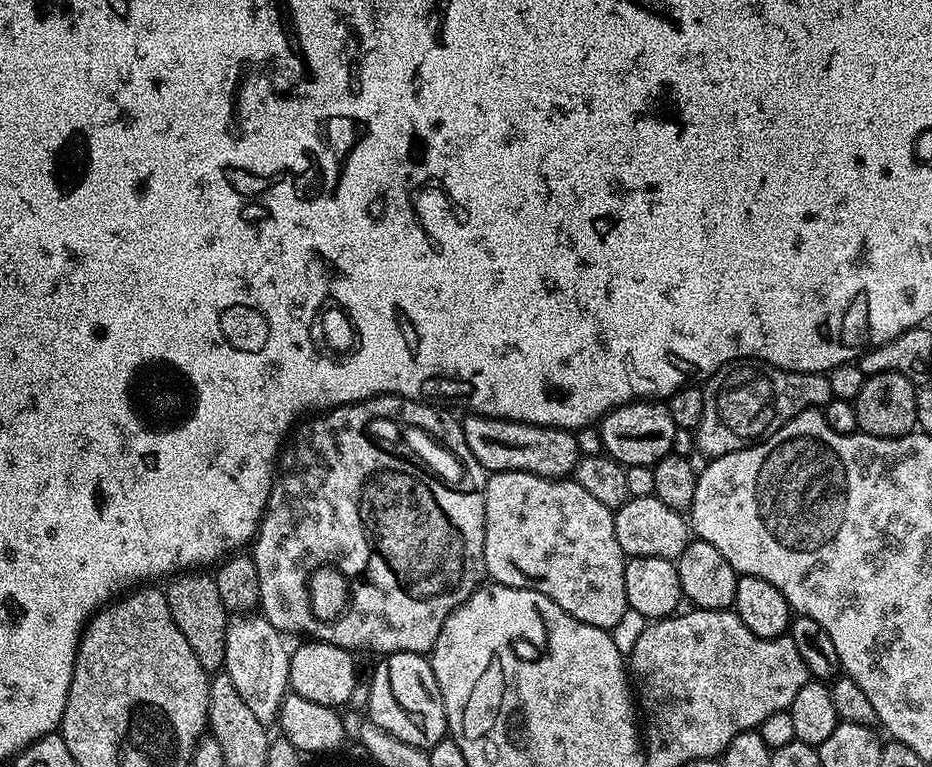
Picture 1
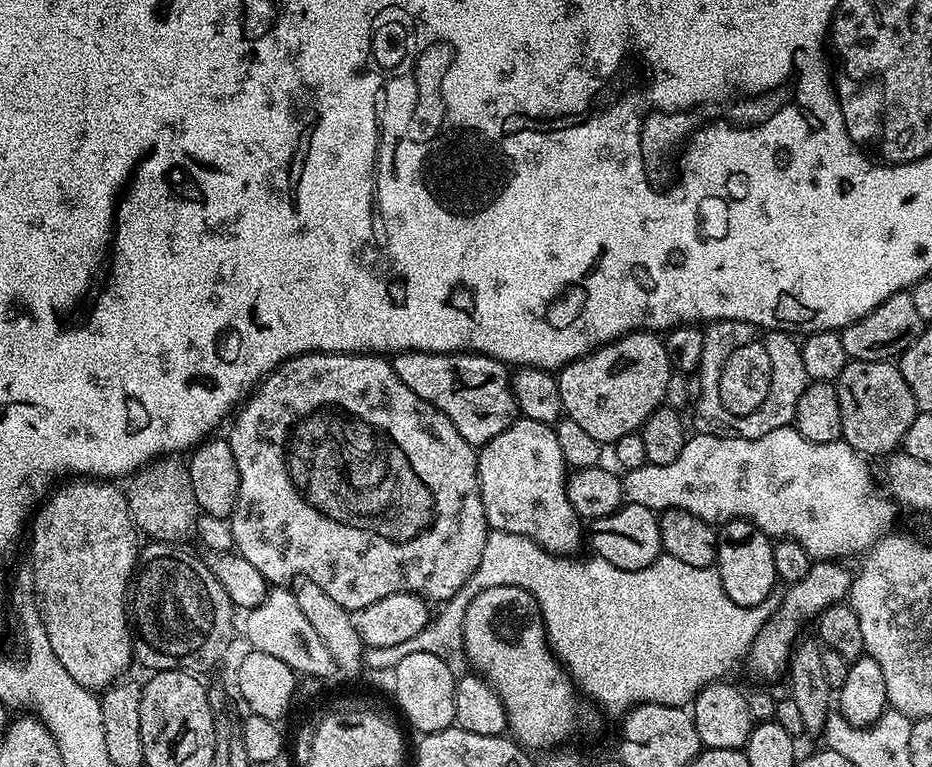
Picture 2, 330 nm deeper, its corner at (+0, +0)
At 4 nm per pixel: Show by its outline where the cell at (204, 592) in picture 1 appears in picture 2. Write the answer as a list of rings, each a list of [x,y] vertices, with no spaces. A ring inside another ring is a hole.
[[[176,456],[160,457],[144,465],[129,479],[126,487],[128,509],[131,510],[132,523],[154,542],[179,543],[195,531],[200,515],[194,488],[191,485],[187,465]]]

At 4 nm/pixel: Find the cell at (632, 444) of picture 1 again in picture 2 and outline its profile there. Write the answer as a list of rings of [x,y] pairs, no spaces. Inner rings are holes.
[[[647,330],[627,332],[559,369],[558,390],[562,394],[564,416],[578,422],[578,426],[582,426],[590,438],[599,440],[601,445],[611,446],[618,438],[639,432],[646,418],[650,418],[650,414],[654,414],[654,410],[665,403],[667,383],[673,373],[670,358],[666,358],[666,346],[657,333]]]

